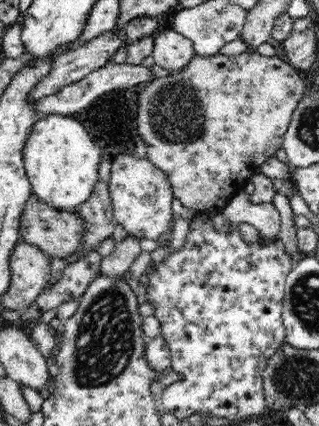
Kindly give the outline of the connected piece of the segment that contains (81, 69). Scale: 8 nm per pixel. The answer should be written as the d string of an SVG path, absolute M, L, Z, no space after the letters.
M108 30L104 32L100 37L94 38L81 46L71 48L65 51L65 54L59 54L59 56L53 56L49 60L49 65L51 65L51 72L33 86L33 90L29 92L29 100L39 100L43 97L57 94L61 88L65 88L82 78L85 78L87 75L91 74L93 70L99 70L105 65L112 62L111 58L115 56L115 52L119 48L128 46L125 44L125 30L121 31L111 31Z

